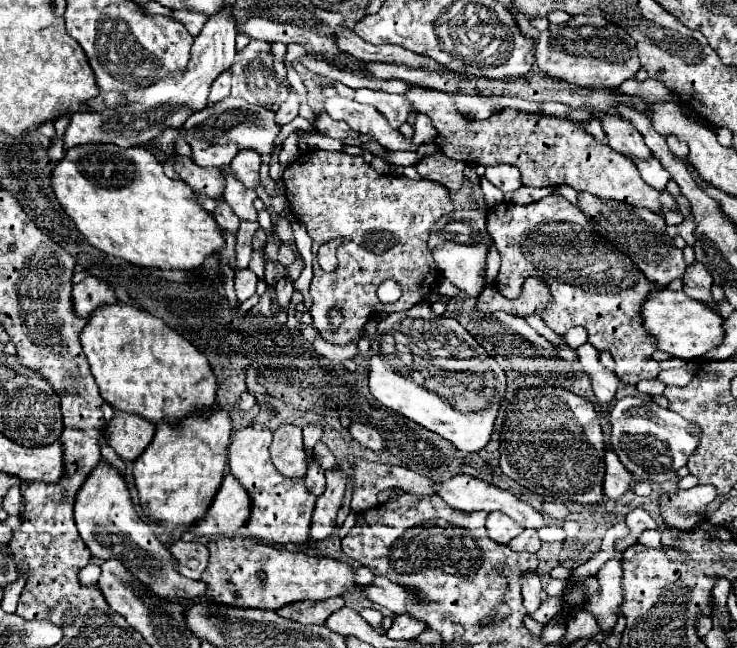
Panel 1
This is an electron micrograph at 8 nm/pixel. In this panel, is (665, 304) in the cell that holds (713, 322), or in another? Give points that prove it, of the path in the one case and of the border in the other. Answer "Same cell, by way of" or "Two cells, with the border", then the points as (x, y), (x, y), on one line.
Same cell, by way of (689, 312)

